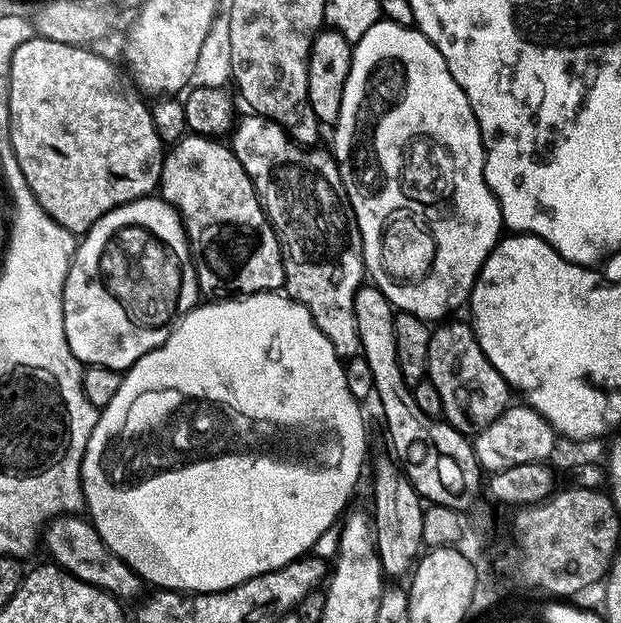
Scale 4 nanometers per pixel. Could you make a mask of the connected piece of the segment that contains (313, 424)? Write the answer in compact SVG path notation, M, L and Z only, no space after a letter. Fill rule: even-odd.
M269 290L259 294L243 294L237 300L206 300L195 306L193 310L189 310L180 321L175 322L174 329L170 331L170 335L166 337L164 344L160 344L152 352L140 356L140 360L136 360L136 364L132 364L129 370L122 374L122 383L119 390L116 391L116 396L112 396L112 401L107 406L101 407L96 420L96 428L92 428L92 436L88 436L86 450L82 453L82 497L84 506L87 511L90 509L90 514L88 513L89 521L93 522L95 528L97 528L98 534L104 540L106 547L116 557L127 562L134 569L134 573L142 579L143 583L150 585L151 582L151 587L154 588L180 590L196 594L211 594L217 590L227 590L233 586L239 586L241 582L246 582L249 578L279 570L290 562L297 562L307 552L313 551L317 538L326 529L333 527L343 517L347 507L351 505L351 503L349 504L350 497L353 496L354 489L358 486L358 477L361 476L362 465L366 462L366 422L362 419L360 402L348 390L345 370L346 366L343 359L339 358L338 353L332 348L328 336L324 336L324 332L320 332L320 328L316 328L316 320L312 320L308 308L304 308L304 304L292 300L289 294L285 292Z

